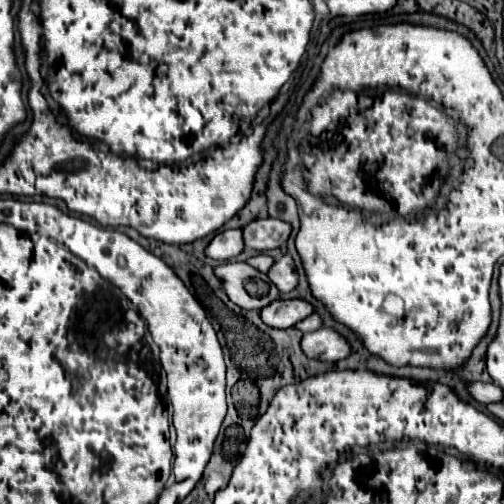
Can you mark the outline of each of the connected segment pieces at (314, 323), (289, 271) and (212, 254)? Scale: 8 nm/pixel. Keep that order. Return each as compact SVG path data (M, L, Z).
M310 314L308 318L304 318L302 322L296 324L296 328L302 330L302 332L314 332L314 330L318 330L320 326L322 326L322 322L320 322L320 316L318 316L318 314Z
M284 254L282 258L278 258L272 268L268 270L268 278L270 282L284 294L284 292L290 292L296 288L298 284L298 276L296 276L296 270L294 270L294 260Z
M224 230L218 232L212 242L206 246L206 256L214 260L230 260L236 258L244 250L244 242L240 238L240 230Z

